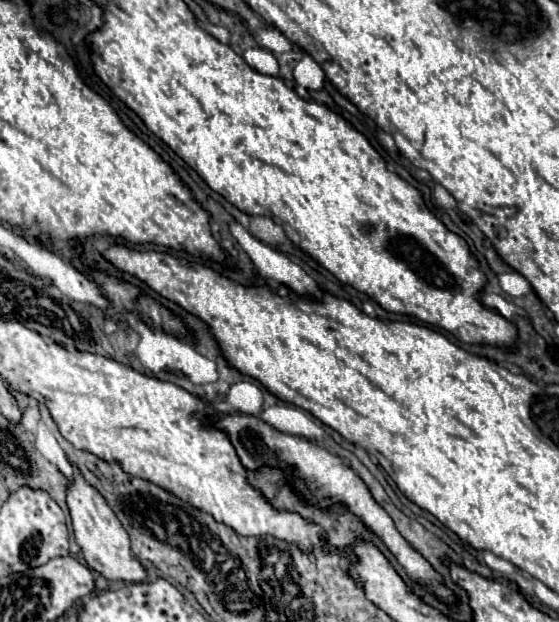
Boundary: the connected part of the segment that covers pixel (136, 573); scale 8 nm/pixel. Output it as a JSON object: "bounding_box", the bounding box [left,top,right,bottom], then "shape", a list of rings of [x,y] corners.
{"bounding_box":[67,466,145,582],"shape":[[[73,466],[73,476],[67,480],[67,506],[71,514],[73,534],[77,544],[83,550],[83,556],[89,564],[89,568],[103,574],[107,580],[129,580],[129,582],[143,582],[145,580],[145,568],[135,560],[129,546],[129,536],[105,498],[81,478],[81,472],[77,466]]]}

